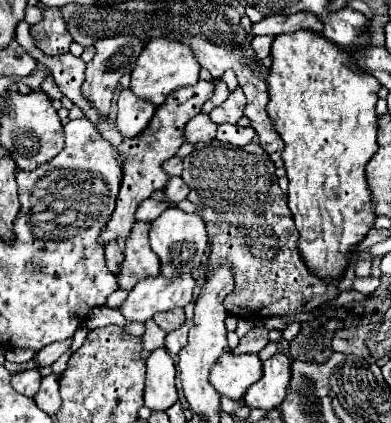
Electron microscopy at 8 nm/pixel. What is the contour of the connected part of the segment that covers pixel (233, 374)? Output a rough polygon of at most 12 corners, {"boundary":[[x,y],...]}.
{"boundary":[[221,355],[209,373],[219,395],[243,399],[263,377],[259,355]]}

